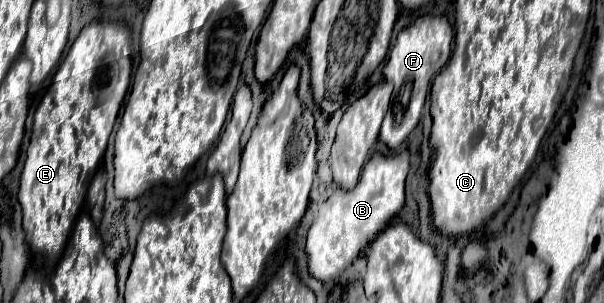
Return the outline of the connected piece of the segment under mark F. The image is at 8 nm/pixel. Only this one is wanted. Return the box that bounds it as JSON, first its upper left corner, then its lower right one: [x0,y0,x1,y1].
[379,16,453,148]

